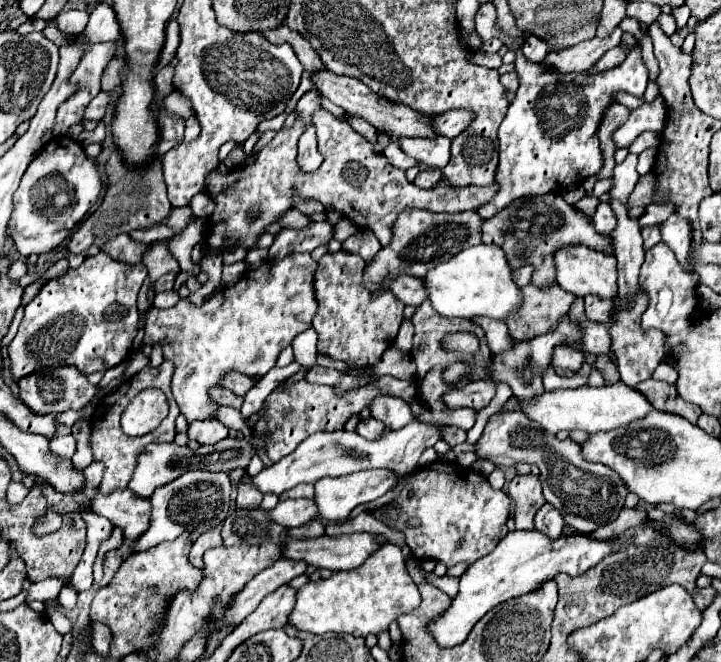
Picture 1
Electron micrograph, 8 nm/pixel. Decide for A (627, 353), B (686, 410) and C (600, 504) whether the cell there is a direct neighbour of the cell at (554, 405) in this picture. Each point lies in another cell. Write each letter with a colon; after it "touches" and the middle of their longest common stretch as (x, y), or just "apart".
A: touches (627, 385)
B: touches (645, 397)
C: touches (537, 423)

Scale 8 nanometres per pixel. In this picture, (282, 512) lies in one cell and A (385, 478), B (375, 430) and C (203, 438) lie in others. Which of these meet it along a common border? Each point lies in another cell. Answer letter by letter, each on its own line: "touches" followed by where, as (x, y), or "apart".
A: touches (317, 507)
B: apart
C: apart

